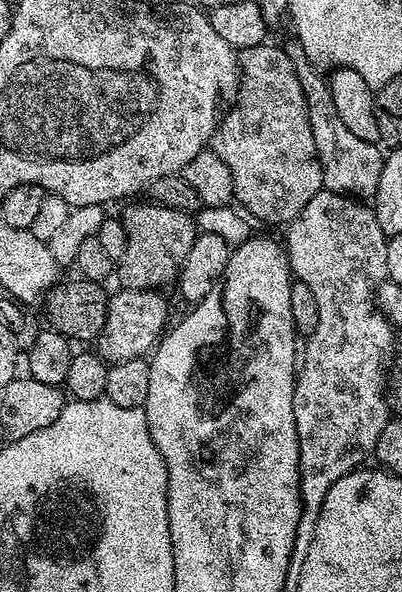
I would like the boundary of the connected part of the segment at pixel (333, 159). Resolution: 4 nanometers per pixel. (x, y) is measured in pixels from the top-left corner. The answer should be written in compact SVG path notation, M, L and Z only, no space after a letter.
M295 37L289 39L287 42L284 41L282 46L295 65L298 83L306 99L306 113L309 118L310 133L314 138L316 159L322 169L323 188L359 199L375 196L384 164L383 152L379 151L381 148L375 143L363 141L355 136L343 124L343 120L339 119L338 109L335 108L334 97L331 96L325 74L305 56L304 46L299 39Z

